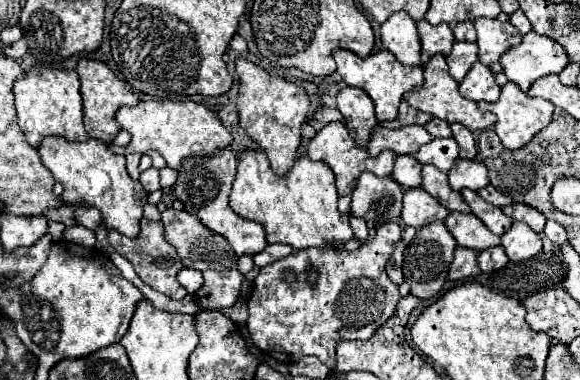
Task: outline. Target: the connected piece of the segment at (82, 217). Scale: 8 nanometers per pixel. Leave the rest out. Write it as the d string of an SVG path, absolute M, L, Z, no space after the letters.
M77 208L75 210L75 216L77 216L77 224L89 228L89 230L95 230L97 228L97 222L102 222L102 216L99 210L95 208Z

